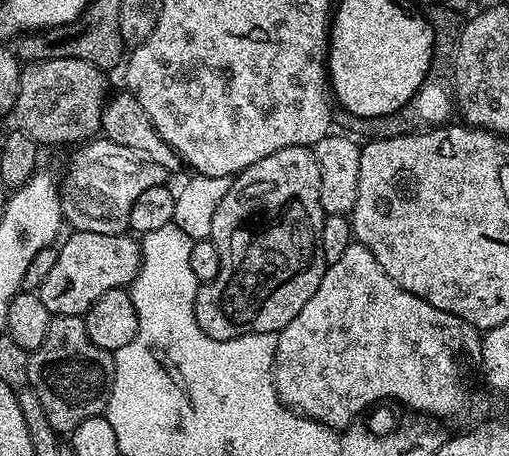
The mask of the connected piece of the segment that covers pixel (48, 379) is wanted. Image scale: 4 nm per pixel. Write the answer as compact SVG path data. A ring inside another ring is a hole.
M50 317L43 344L29 356L28 385L39 396L39 404L43 404L43 412L47 412L47 420L51 420L51 428L58 435L72 435L83 420L104 415L114 380L113 354L99 348L99 344L91 344L84 317Z

